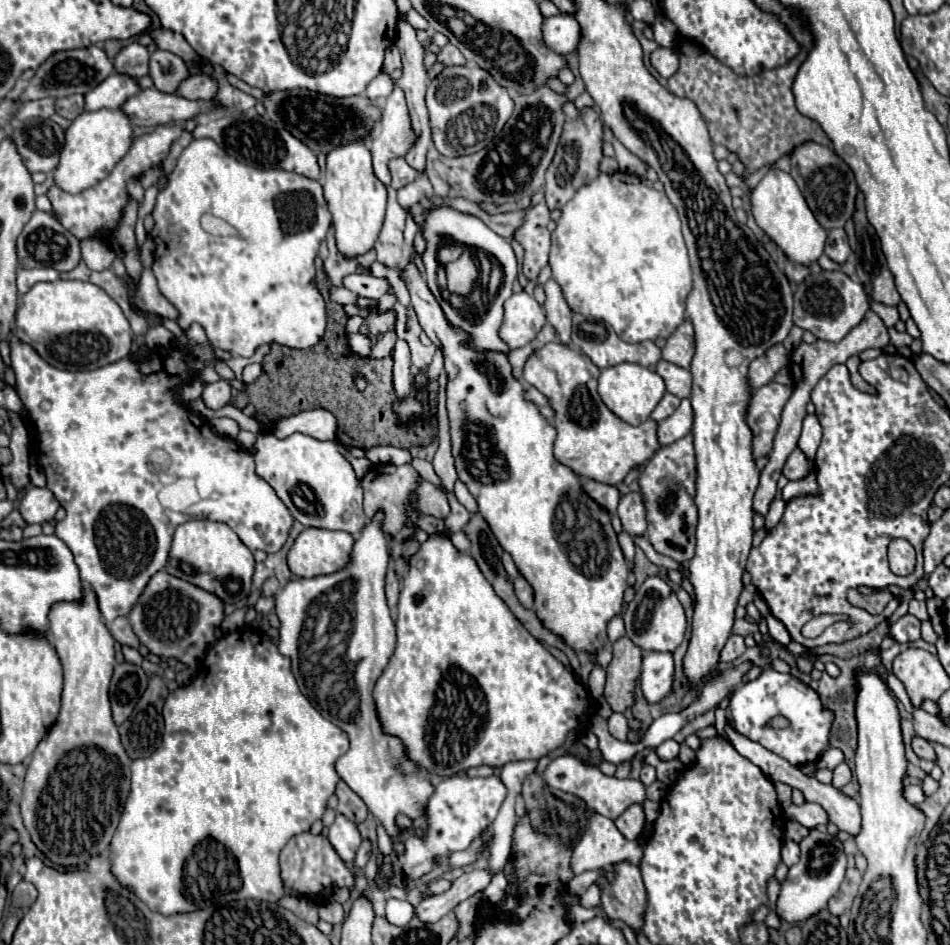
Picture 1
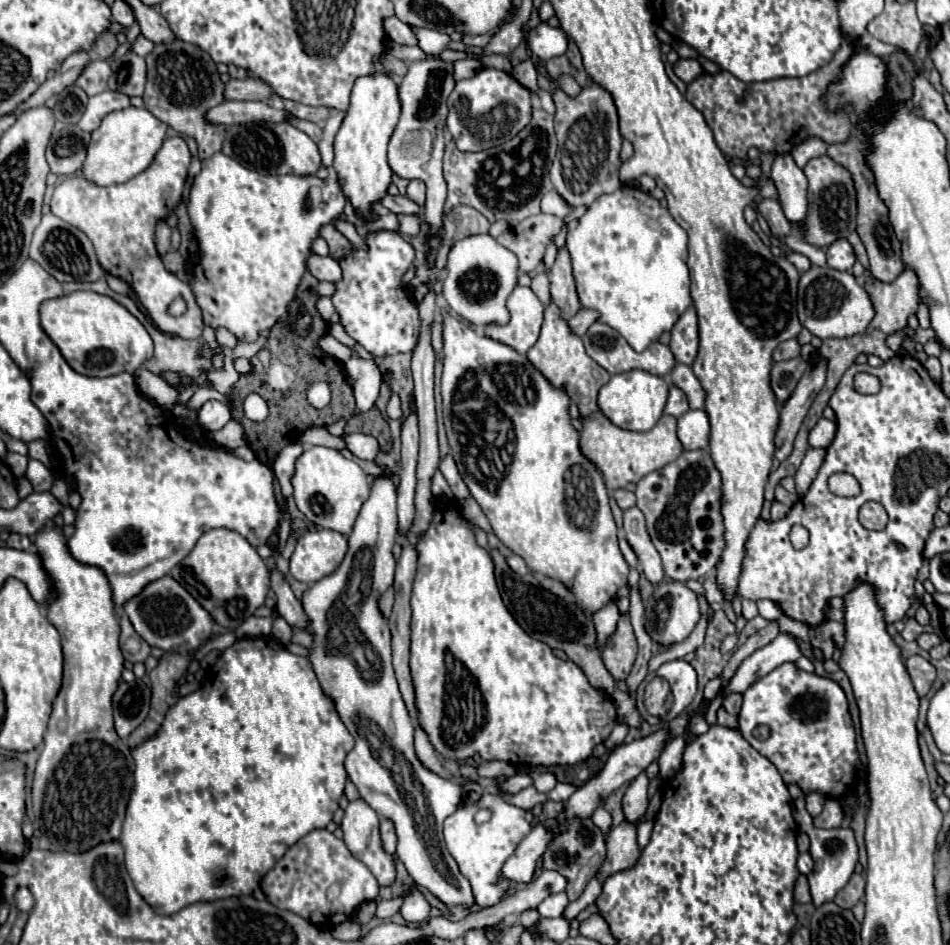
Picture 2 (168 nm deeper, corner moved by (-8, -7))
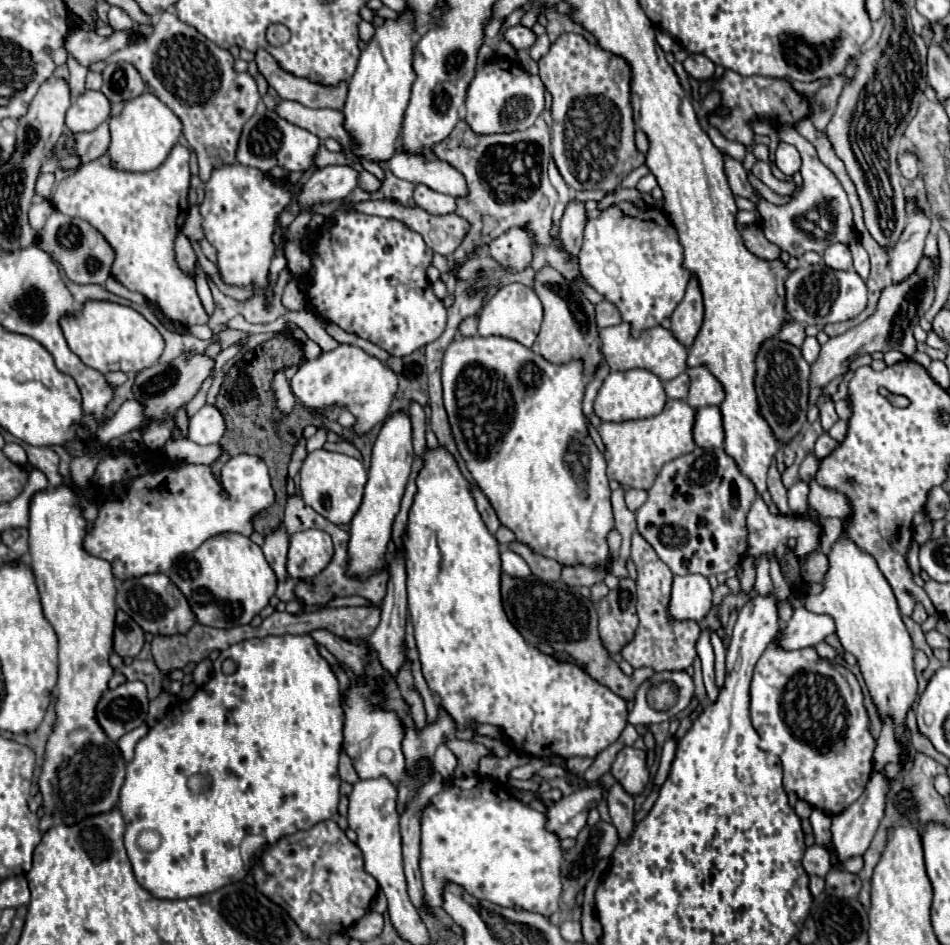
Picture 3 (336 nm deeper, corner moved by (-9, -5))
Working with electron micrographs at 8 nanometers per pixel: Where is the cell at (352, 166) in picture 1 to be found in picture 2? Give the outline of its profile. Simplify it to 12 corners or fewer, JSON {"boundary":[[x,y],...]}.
{"boundary":[[393,77],[355,81],[335,135],[339,185],[371,219],[391,185]]}

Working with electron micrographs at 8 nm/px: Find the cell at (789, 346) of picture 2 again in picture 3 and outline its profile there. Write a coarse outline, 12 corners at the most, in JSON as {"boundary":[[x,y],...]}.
{"boundary":[[786,319],[778,337],[800,345],[806,339],[804,325]]}

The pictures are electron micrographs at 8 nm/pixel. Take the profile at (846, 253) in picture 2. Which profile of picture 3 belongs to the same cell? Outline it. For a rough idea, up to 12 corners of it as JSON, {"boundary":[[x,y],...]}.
{"boundary":[[834,243],[824,251],[832,269],[852,269],[850,249]]}

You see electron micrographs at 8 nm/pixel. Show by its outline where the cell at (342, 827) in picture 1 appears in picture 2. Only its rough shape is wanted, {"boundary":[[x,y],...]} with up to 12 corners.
{"boundary":[[363,799],[345,809],[343,841],[377,877],[395,879],[393,857],[381,849],[379,815]]}

